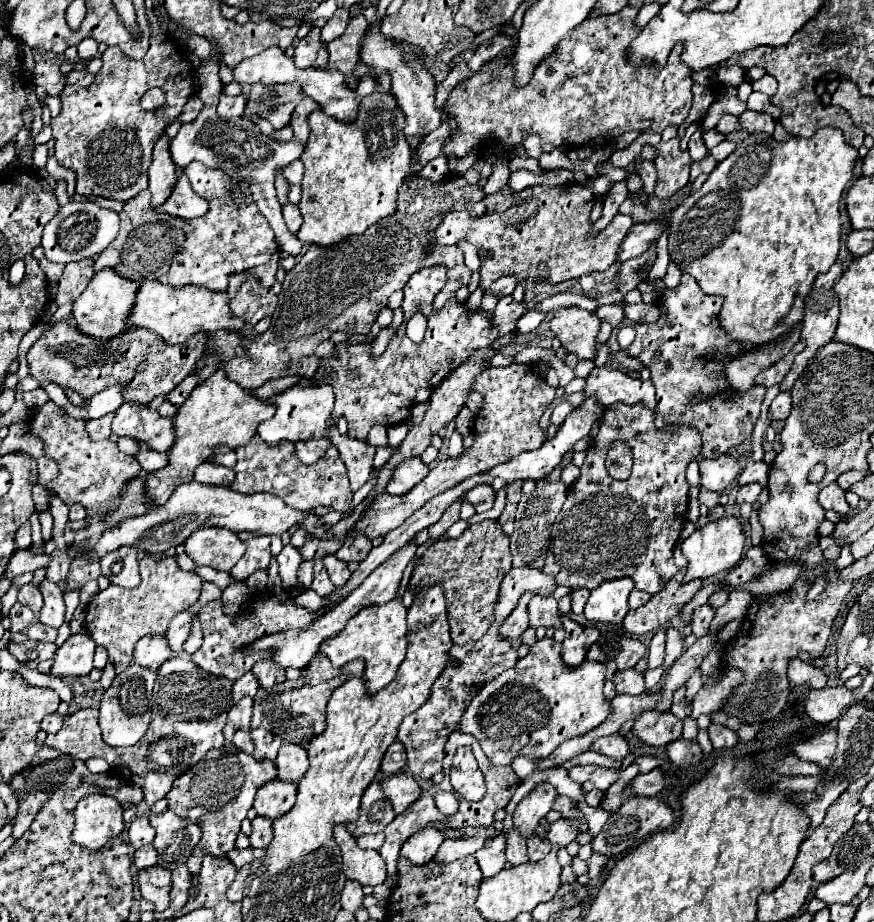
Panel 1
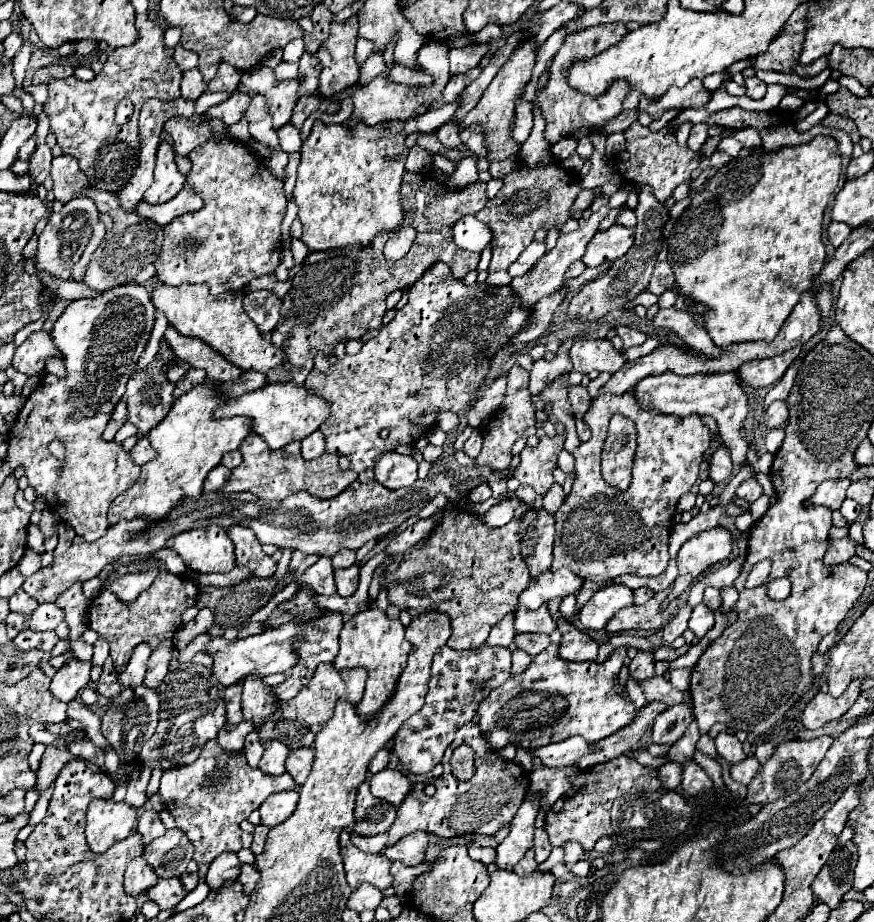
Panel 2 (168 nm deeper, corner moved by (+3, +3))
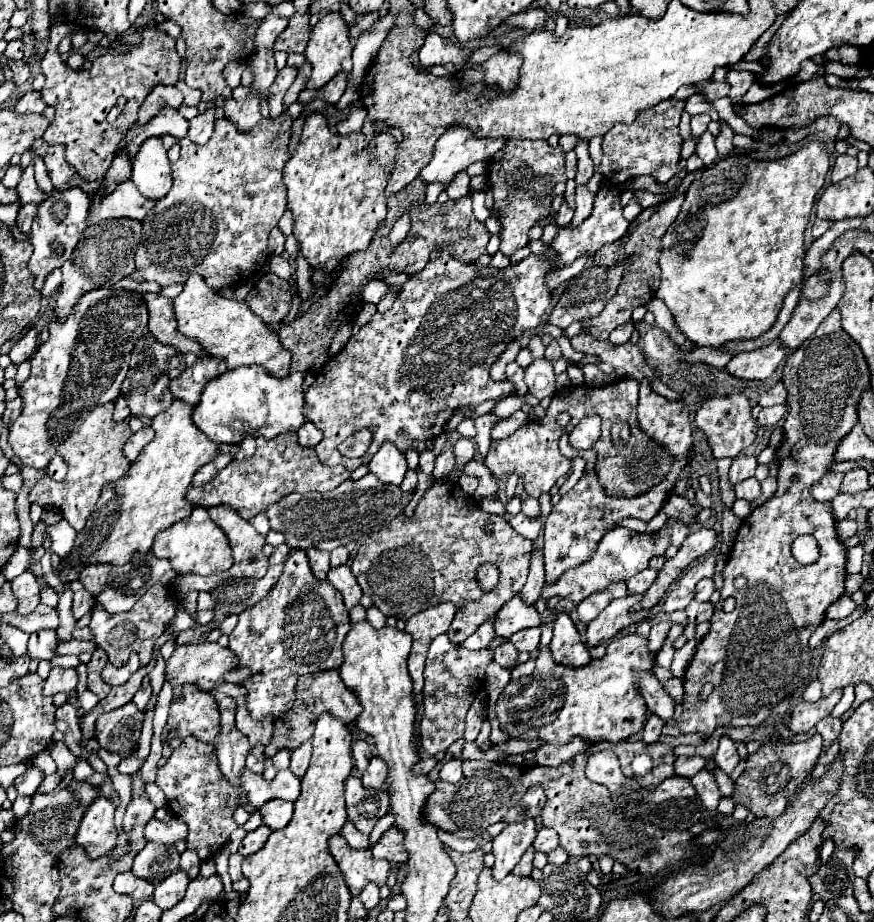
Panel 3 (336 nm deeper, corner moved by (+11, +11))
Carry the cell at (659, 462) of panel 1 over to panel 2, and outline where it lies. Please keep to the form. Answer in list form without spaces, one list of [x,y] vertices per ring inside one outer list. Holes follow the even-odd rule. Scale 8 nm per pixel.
[[[632,389],[616,397],[594,399],[584,415],[584,423],[590,427],[592,437],[572,453],[578,479],[554,515],[556,541],[552,571],[568,567],[572,573],[596,583],[624,573],[658,577],[670,559],[668,537],[678,499],[698,479],[698,467],[710,447],[710,431],[700,415],[660,415],[640,407]],[[614,413],[630,417],[638,429],[638,451],[628,491],[610,487],[600,475],[600,453],[607,437],[608,421]]]

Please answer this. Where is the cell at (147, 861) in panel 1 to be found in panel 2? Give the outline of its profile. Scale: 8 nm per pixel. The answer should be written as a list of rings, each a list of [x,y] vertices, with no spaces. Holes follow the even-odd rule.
[[[136,857],[134,861],[128,863],[126,875],[124,875],[124,891],[132,897],[146,895],[152,885],[156,885],[158,877],[156,873],[148,867],[144,857]]]

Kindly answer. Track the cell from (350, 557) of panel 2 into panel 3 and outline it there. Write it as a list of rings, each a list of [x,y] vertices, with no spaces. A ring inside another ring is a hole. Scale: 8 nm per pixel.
[[[344,545],[336,547],[332,553],[330,553],[330,565],[336,567],[336,565],[342,565],[342,563],[348,563],[348,549]]]

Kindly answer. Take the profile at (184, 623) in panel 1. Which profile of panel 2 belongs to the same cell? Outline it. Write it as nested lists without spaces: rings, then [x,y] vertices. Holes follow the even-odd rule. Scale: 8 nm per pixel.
[[[170,639],[162,641],[150,655],[150,661],[148,661],[148,673],[146,673],[146,679],[144,679],[144,685],[148,685],[148,689],[158,689],[162,679],[166,677],[168,673],[168,667],[170,667],[170,661],[172,661],[172,655],[174,655],[174,643]]]

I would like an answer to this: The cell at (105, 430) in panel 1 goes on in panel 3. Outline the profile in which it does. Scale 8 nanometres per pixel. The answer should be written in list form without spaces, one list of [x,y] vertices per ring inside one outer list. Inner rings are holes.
[[[120,395],[118,399],[116,399],[116,407],[114,407],[114,421],[124,421],[124,419],[128,419],[130,417],[130,409],[128,409],[128,405],[126,405],[126,401],[124,401],[124,397]]]

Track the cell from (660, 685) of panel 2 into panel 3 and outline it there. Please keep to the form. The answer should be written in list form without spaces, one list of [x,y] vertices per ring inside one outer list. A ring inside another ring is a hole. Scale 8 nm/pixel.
[[[670,677],[668,681],[664,681],[664,689],[666,689],[666,693],[668,693],[668,695],[670,695],[674,701],[682,703],[682,699],[684,699],[682,677]]]

